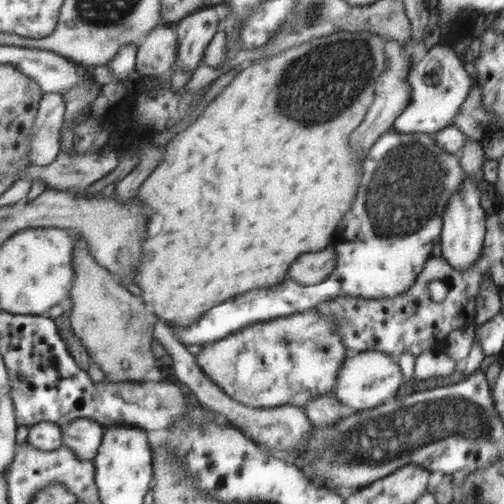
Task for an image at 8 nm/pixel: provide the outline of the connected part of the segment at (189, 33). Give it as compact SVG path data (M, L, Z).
M206 6L183 18L176 24L177 39L179 39L179 56L176 66L188 71L191 75L201 63L203 52L207 50L213 36L221 29L221 8Z

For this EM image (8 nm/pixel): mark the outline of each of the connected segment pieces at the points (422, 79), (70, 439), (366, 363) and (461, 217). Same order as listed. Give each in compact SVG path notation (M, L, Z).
M433 46L427 54L421 51L413 61L411 70L407 73L407 84L411 88L408 104L402 114L393 120L390 130L396 134L424 133L435 134L452 124L463 99L469 93L471 80L467 78L461 62L447 46Z
M77 418L64 428L64 444L76 451L77 458L94 460L105 434L105 426L90 418Z
M379 351L351 353L345 359L334 395L350 411L364 411L383 404L383 400L387 400L391 395L395 396L402 383L400 367L392 357Z
M465 175L461 189L457 189L448 200L448 206L442 216L443 230L439 237L442 257L457 270L472 268L473 264L480 260L481 249L483 249L483 209L476 180Z

